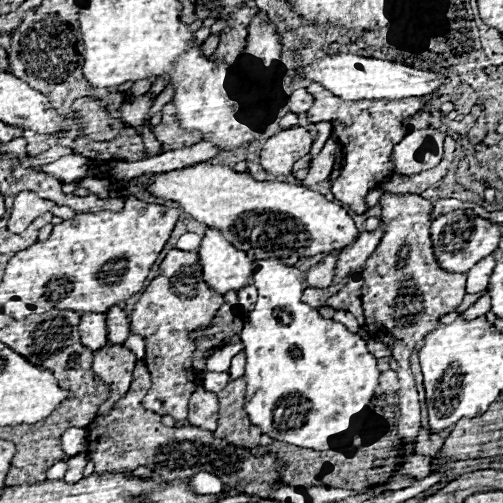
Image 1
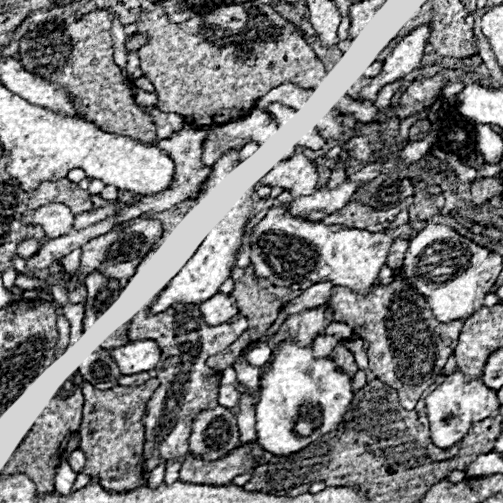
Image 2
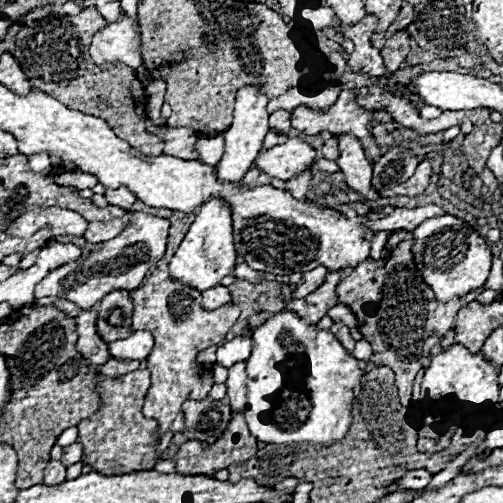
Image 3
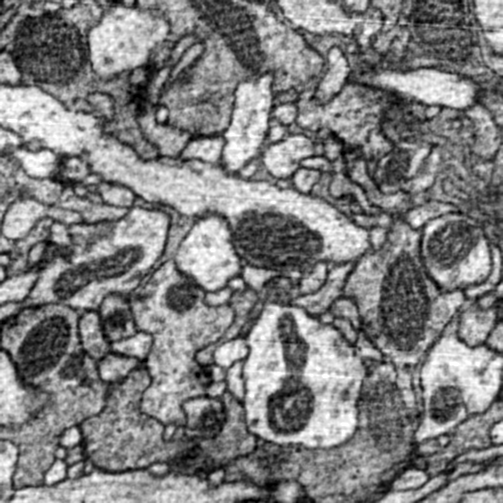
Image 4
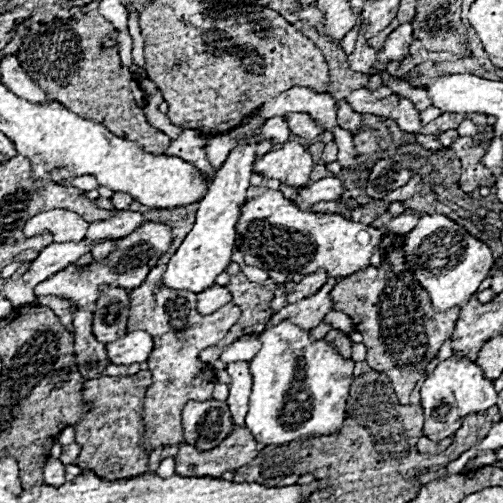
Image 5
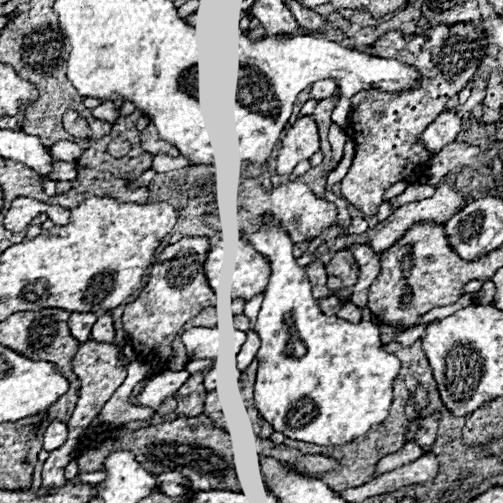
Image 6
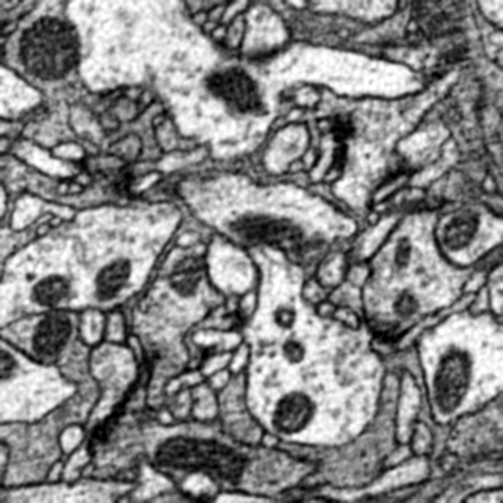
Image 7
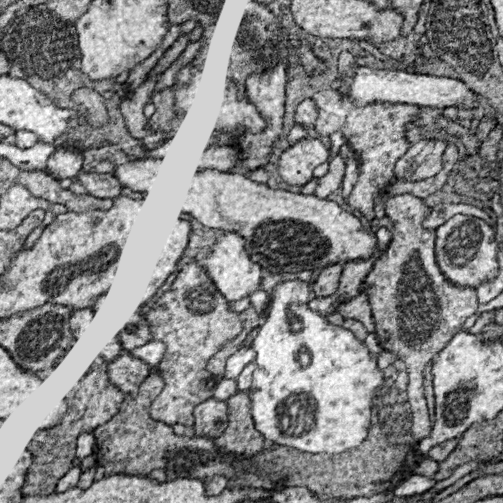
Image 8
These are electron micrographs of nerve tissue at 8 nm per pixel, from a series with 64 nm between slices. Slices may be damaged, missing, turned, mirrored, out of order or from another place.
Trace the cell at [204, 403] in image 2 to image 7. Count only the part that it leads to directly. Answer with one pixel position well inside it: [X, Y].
[181, 297]

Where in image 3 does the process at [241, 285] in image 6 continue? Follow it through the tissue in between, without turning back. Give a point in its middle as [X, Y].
[208, 254]

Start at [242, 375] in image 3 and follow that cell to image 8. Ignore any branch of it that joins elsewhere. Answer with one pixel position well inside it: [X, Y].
[245, 381]

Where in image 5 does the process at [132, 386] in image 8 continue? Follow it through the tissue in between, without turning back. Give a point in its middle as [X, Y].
[113, 371]

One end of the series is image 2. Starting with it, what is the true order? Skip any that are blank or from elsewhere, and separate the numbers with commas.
2, 5, 3, 4, 8, 1, 7, 6

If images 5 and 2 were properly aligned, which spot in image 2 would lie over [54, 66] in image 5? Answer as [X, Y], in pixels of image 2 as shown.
[49, 61]

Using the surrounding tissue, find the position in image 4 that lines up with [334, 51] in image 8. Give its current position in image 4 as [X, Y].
[324, 45]

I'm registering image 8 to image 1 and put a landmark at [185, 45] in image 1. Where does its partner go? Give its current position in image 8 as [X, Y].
[176, 40]

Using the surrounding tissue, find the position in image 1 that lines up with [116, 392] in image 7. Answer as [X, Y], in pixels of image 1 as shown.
[116, 392]

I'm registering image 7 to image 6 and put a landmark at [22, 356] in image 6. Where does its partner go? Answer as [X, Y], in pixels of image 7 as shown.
[34, 355]

